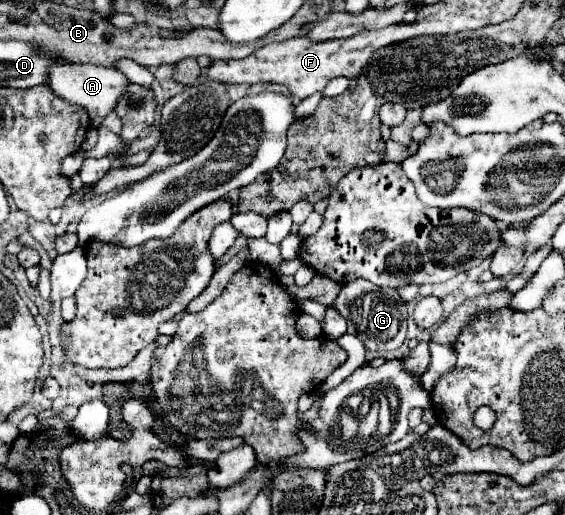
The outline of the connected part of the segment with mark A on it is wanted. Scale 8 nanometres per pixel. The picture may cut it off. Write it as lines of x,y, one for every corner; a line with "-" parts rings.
90,64
52,66
50,80
48,80
48,88
54,90
54,94
58,94
60,98
64,98
72,104
80,104
82,108
88,110
88,114
92,116
94,128
98,128
102,124
102,120
116,108
116,102
120,102
120,98
126,94
128,84
130,84
130,80
122,72
118,72
116,68
90,66

